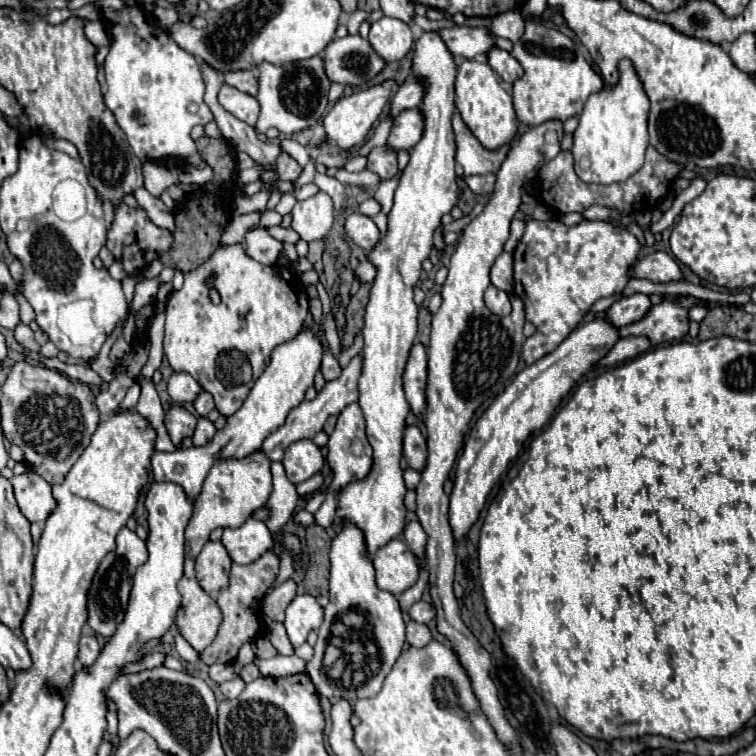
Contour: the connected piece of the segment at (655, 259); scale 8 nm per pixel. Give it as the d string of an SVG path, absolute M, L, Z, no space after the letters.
M654 251L650 255L646 255L644 259L636 261L632 265L632 275L634 277L644 277L650 281L674 281L674 279L682 279L682 271L678 267L678 263L664 251Z

